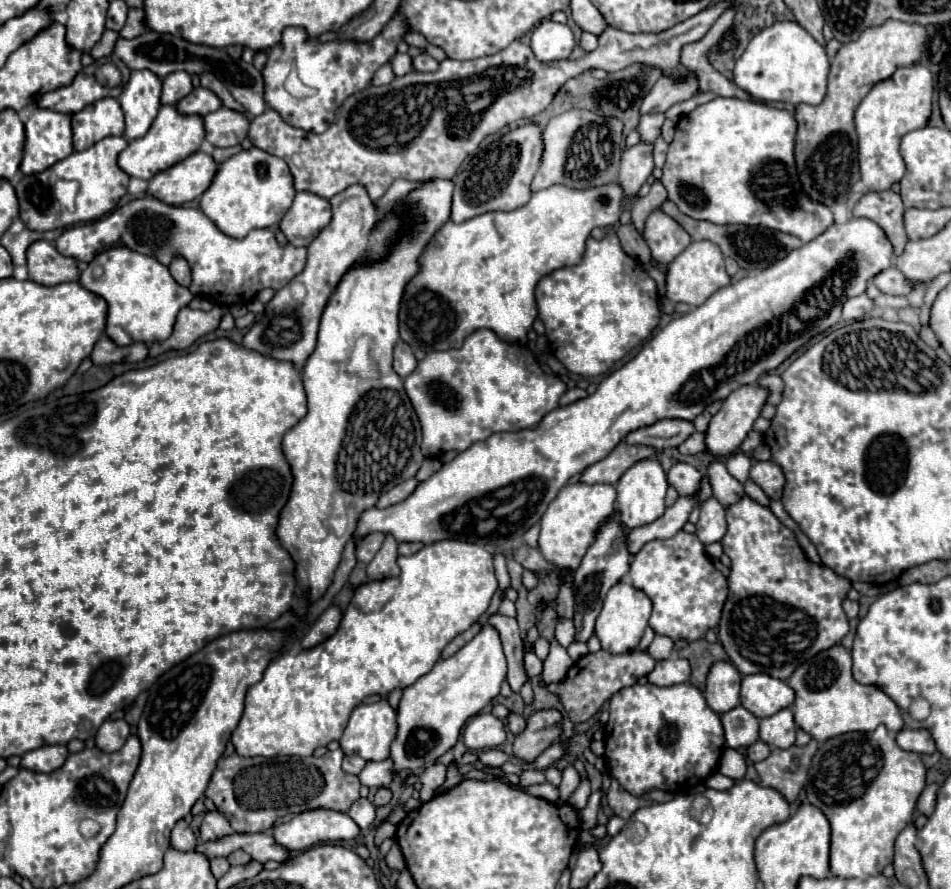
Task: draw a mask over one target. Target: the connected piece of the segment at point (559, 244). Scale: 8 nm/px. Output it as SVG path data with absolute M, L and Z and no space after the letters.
M553 184L541 192L535 192L531 200L509 212L485 212L461 224L447 220L441 230L437 230L423 254L419 256L419 272L409 280L401 310L399 310L399 334L401 340L413 348L425 352L461 348L467 336L479 328L491 328L507 342L527 342L527 330L537 318L535 286L537 282L563 266L573 266L581 262L585 252L585 240L593 228L607 228L619 222L623 206L623 188L613 184L603 184L601 188L585 188L581 192L565 188L563 184Z

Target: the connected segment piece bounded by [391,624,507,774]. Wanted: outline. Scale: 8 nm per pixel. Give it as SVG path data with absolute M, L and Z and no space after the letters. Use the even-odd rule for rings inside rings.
M485 624L465 648L447 660L439 660L425 676L405 688L397 712L399 732L391 746L395 772L415 772L435 764L439 756L455 746L463 724L499 694L505 676L507 660L499 632L491 624Z

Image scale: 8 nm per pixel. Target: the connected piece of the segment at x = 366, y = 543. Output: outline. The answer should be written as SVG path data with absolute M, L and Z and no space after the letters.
M375 532L375 534L365 536L365 538L359 542L359 546L357 546L357 560L369 564L369 562L373 560L373 556L379 552L383 540L385 540L385 534L381 534L381 532Z

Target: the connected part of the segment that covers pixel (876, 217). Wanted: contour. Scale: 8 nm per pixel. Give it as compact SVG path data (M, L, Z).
M893 190L865 194L853 208L853 216L863 216L873 220L883 228L889 242L893 244L895 256L899 256L907 244L907 234L903 228L903 202Z

